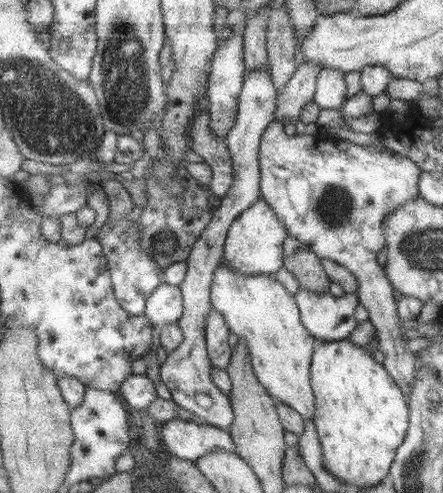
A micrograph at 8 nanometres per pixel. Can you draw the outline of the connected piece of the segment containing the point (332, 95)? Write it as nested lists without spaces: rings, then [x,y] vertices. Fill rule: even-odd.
[[[335,68],[321,69],[317,77],[317,92],[314,101],[326,109],[342,110],[348,99],[347,72]]]

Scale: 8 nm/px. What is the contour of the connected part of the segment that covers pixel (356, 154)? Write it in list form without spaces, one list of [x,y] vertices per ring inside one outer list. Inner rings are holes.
[[[277,120],[273,121],[265,130],[261,140],[261,148],[260,148],[260,168],[262,174],[261,188],[262,188],[262,196],[267,199],[267,202],[275,211],[277,211],[277,215],[285,221],[285,227],[287,227],[287,231],[289,231],[289,236],[295,237],[301,242],[309,245],[313,252],[319,256],[319,258],[329,258],[333,259],[333,261],[337,261],[337,263],[341,263],[341,266],[347,267],[357,278],[359,278],[359,295],[360,295],[360,304],[368,310],[369,312],[369,320],[372,323],[373,327],[375,327],[377,331],[377,337],[379,339],[379,355],[381,357],[381,362],[384,364],[385,369],[389,372],[389,375],[392,376],[393,379],[396,380],[397,385],[403,390],[405,397],[409,402],[409,398],[412,396],[412,392],[414,390],[416,380],[418,374],[418,358],[417,354],[413,354],[411,350],[407,350],[407,346],[405,346],[405,339],[402,338],[401,324],[399,320],[401,320],[399,316],[397,298],[395,298],[395,290],[396,288],[393,286],[391,279],[389,278],[389,274],[387,274],[387,270],[377,262],[377,254],[383,250],[383,248],[387,248],[387,234],[385,234],[385,217],[389,217],[389,214],[393,213],[393,210],[399,209],[401,205],[405,205],[405,203],[419,197],[420,195],[420,182],[421,175],[423,175],[423,169],[417,163],[409,157],[403,156],[402,154],[396,153],[395,151],[391,151],[389,148],[386,150],[377,147],[374,144],[370,146],[359,145],[357,142],[348,142],[342,141],[341,138],[317,138],[317,136],[289,136],[289,134],[285,134],[285,125],[281,122],[277,122]]]

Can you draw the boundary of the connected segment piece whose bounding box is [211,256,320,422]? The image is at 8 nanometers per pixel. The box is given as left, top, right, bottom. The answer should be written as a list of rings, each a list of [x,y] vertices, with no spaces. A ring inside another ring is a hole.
[[[225,256],[215,272],[211,292],[214,310],[224,314],[229,329],[247,344],[260,383],[265,385],[277,403],[287,404],[305,420],[315,422],[312,361],[320,341],[304,326],[296,295],[287,292],[274,274],[237,273]]]

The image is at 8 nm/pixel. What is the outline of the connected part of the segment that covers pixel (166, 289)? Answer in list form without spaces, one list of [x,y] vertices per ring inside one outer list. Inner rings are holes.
[[[167,282],[157,288],[146,304],[146,315],[152,327],[158,331],[165,326],[179,323],[184,312],[184,294],[181,287]]]

